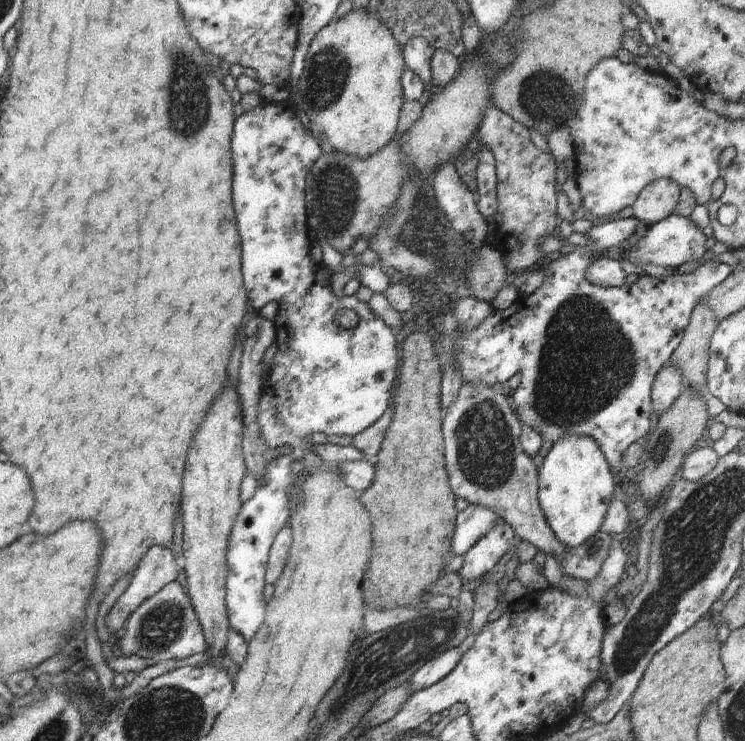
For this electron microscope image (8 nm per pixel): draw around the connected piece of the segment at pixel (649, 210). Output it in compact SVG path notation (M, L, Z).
M668 178L651 182L632 205L633 217L647 226L664 220L675 214L680 192L680 186Z

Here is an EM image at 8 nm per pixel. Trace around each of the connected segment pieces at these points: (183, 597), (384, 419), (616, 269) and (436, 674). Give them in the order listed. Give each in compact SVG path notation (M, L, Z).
M172 581L160 592L145 600L130 614L114 641L121 656L140 656L149 664L167 660L184 660L206 651L207 642L196 611L180 583Z
M394 402L389 405L386 412L372 426L353 438L351 445L364 454L366 461L375 461L378 452L380 452L382 441L386 436L386 431L392 422L393 414Z
M611 254L598 257L586 270L586 280L604 288L625 286L626 277L626 272L620 267L620 260Z
M455 646L445 654L436 654L426 663L422 663L421 667L412 674L412 678L408 681L408 686L412 693L429 688L443 680L458 664L463 653Z

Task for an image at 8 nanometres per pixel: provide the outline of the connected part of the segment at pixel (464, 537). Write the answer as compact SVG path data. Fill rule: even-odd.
M469 505L466 510L457 512L455 532L451 539L451 554L466 555L466 552L479 542L500 519L491 509L479 505Z

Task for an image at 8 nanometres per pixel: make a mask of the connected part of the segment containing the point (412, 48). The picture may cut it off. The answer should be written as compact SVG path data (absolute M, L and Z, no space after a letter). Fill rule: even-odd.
M410 38L402 50L406 68L414 72L426 86L432 84L430 62L434 50L430 44L424 38Z

